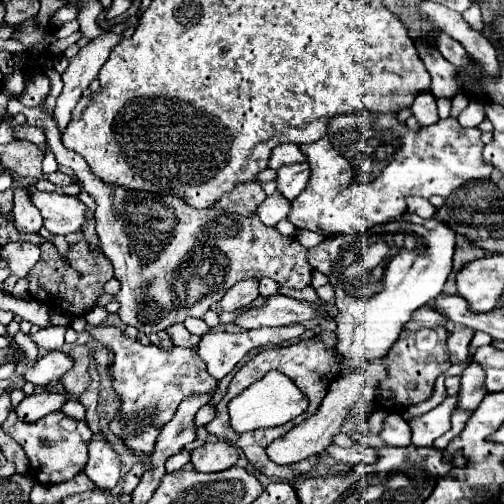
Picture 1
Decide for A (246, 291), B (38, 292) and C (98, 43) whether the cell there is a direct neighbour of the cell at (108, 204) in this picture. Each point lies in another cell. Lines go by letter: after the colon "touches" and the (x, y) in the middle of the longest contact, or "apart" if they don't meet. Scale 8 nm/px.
A: touches (235, 283)
B: touches (108, 259)
C: touches (56, 121)

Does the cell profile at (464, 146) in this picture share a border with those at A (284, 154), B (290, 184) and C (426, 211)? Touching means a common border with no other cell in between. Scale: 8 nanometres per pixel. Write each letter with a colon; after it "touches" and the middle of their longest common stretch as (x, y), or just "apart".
A: touches (303, 152)
B: touches (308, 181)
C: touches (413, 196)

